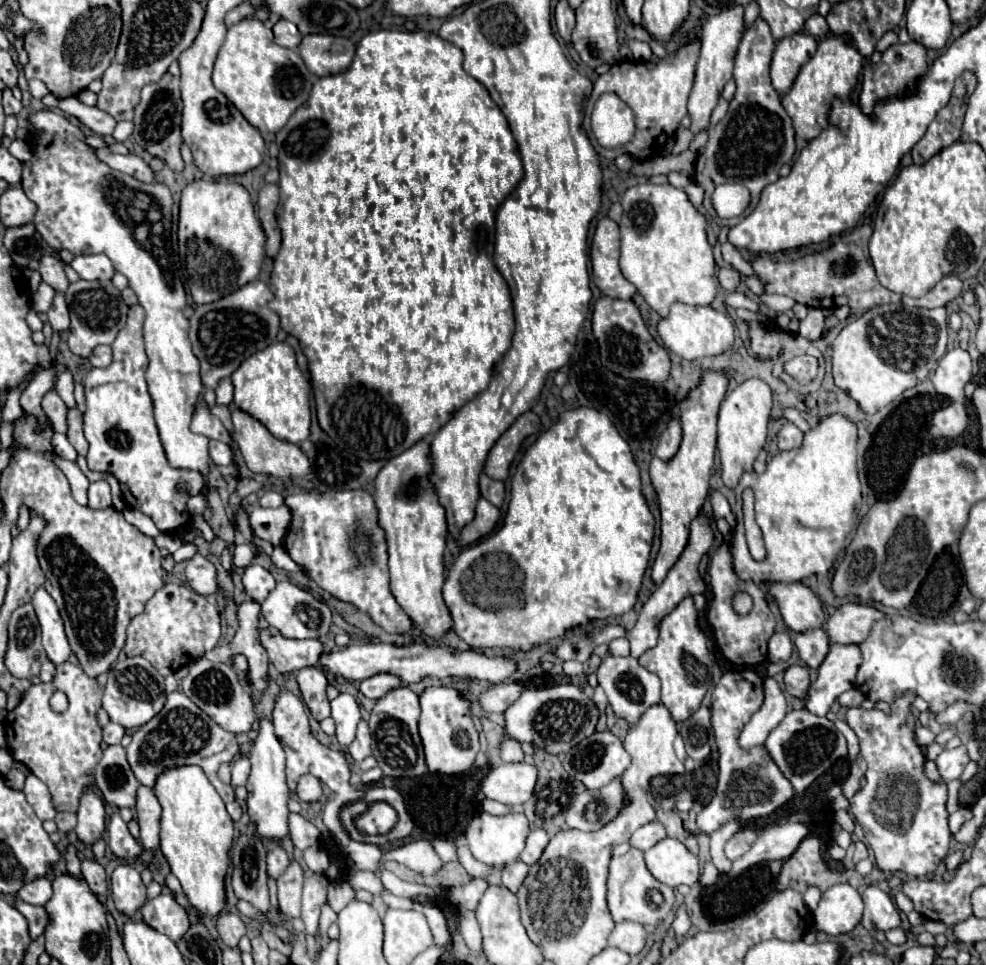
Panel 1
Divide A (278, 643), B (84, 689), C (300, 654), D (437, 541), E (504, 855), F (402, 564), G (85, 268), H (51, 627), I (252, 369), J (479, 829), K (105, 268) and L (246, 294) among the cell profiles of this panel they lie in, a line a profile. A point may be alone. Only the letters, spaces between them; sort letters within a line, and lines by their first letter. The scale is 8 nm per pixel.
A C
B
D F
E J
G K
H
I
L

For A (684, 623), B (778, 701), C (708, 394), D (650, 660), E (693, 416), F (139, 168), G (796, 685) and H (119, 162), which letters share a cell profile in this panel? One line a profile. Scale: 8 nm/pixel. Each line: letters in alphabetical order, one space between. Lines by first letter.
A D
B
C E
F H
G

